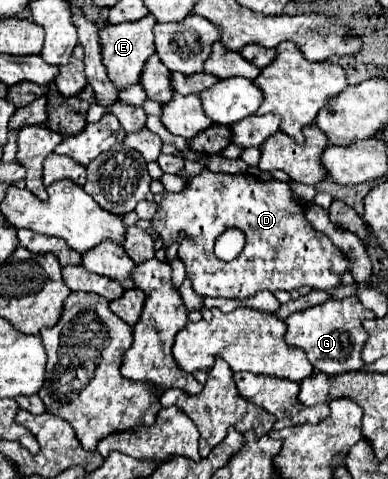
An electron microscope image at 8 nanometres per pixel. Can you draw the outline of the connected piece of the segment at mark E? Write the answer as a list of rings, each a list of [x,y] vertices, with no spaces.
[[[146,16],[138,22],[130,24],[116,24],[116,26],[106,26],[100,30],[100,44],[102,44],[102,60],[106,64],[106,72],[114,86],[120,90],[124,86],[130,86],[140,80],[142,70],[146,60],[156,52],[154,48],[154,26],[156,26],[154,16]]]

